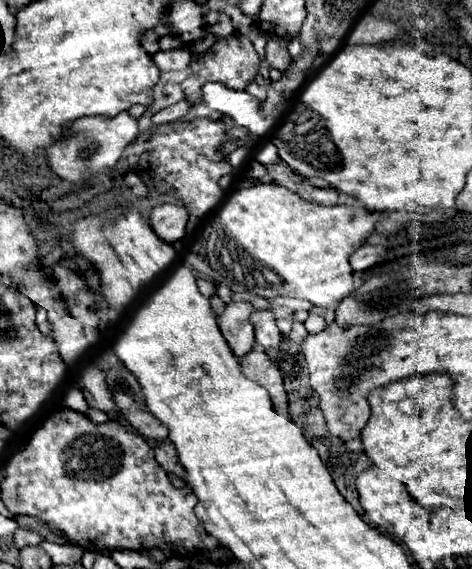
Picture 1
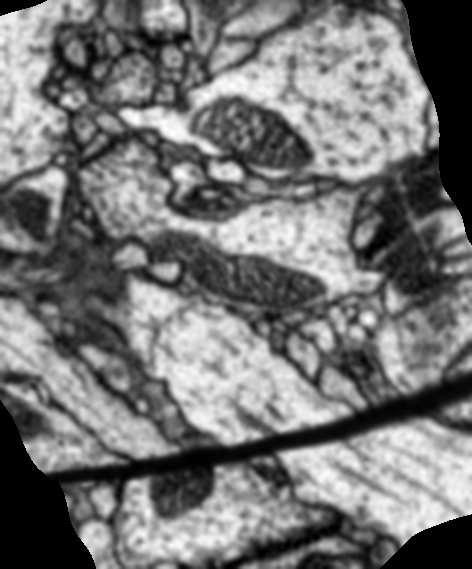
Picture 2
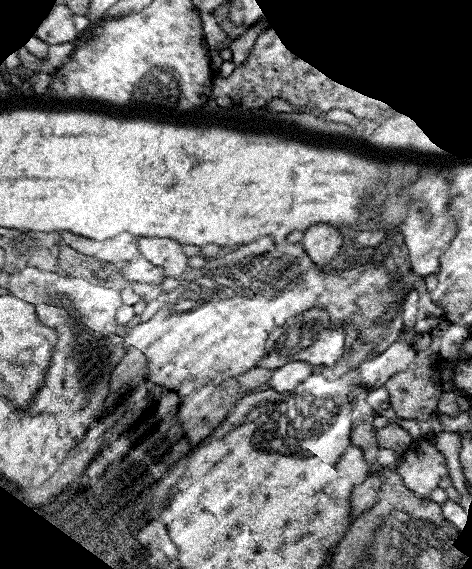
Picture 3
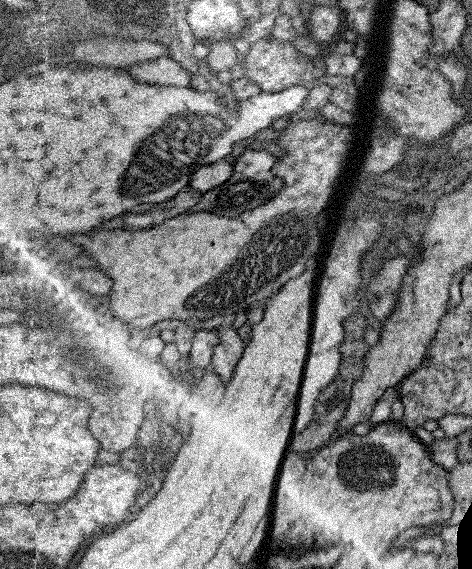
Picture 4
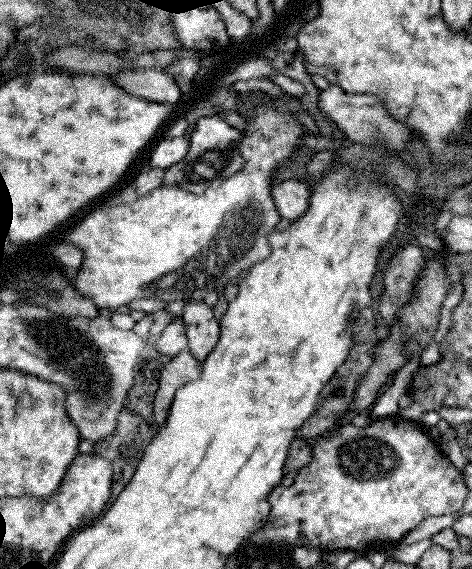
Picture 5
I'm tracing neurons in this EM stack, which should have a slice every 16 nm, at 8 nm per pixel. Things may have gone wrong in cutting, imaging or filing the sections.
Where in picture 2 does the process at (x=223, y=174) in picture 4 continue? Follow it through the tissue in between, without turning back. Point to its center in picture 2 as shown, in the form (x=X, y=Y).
(x=223, y=171)

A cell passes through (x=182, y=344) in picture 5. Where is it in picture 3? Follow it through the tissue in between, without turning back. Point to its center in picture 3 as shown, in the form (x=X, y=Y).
(x=139, y=270)

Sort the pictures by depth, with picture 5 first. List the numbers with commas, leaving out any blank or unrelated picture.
5, 3, 1, 4, 2

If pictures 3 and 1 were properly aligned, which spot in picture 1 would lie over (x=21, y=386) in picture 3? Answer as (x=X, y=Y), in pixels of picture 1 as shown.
(x=432, y=392)

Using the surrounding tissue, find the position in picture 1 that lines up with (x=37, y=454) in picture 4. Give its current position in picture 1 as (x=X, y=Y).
(x=417, y=442)

